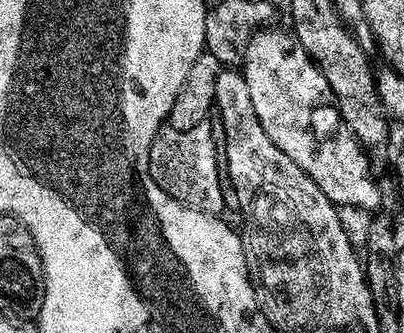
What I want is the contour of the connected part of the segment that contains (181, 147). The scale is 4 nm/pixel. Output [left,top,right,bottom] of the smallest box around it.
[148,123,224,216]

